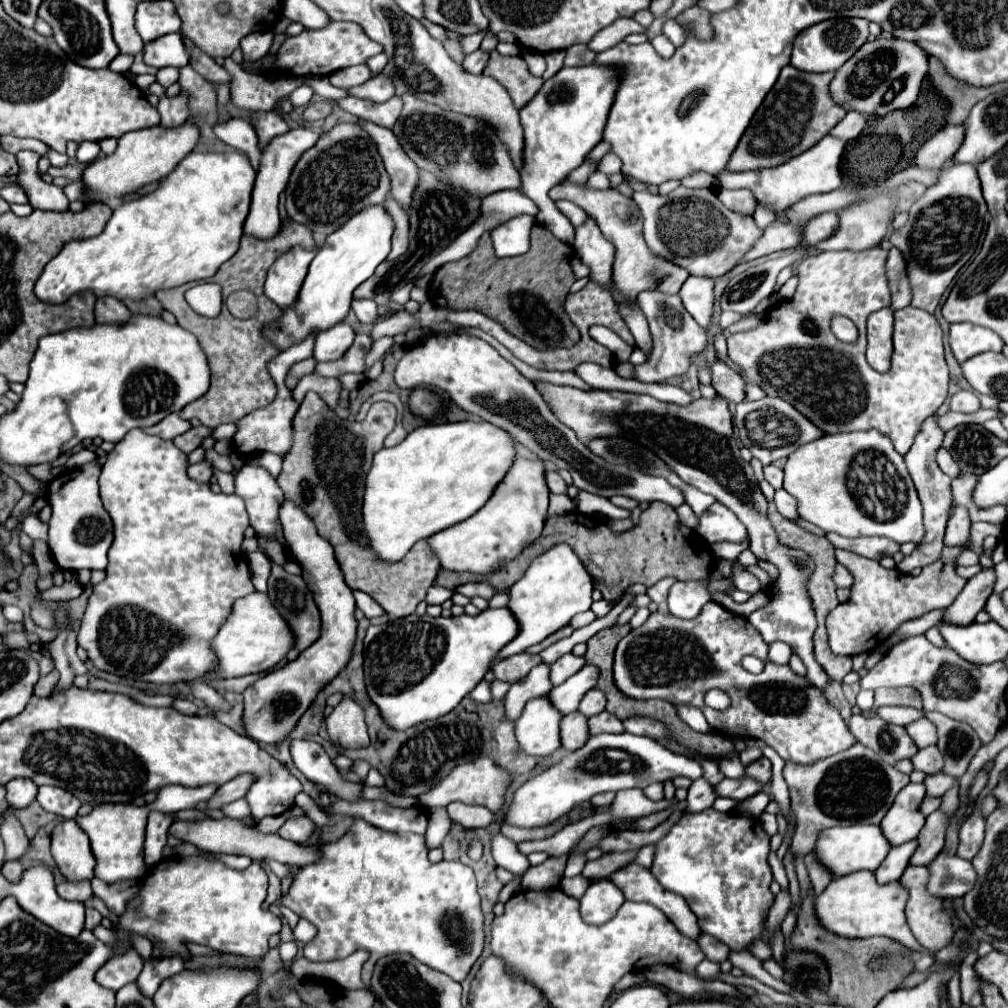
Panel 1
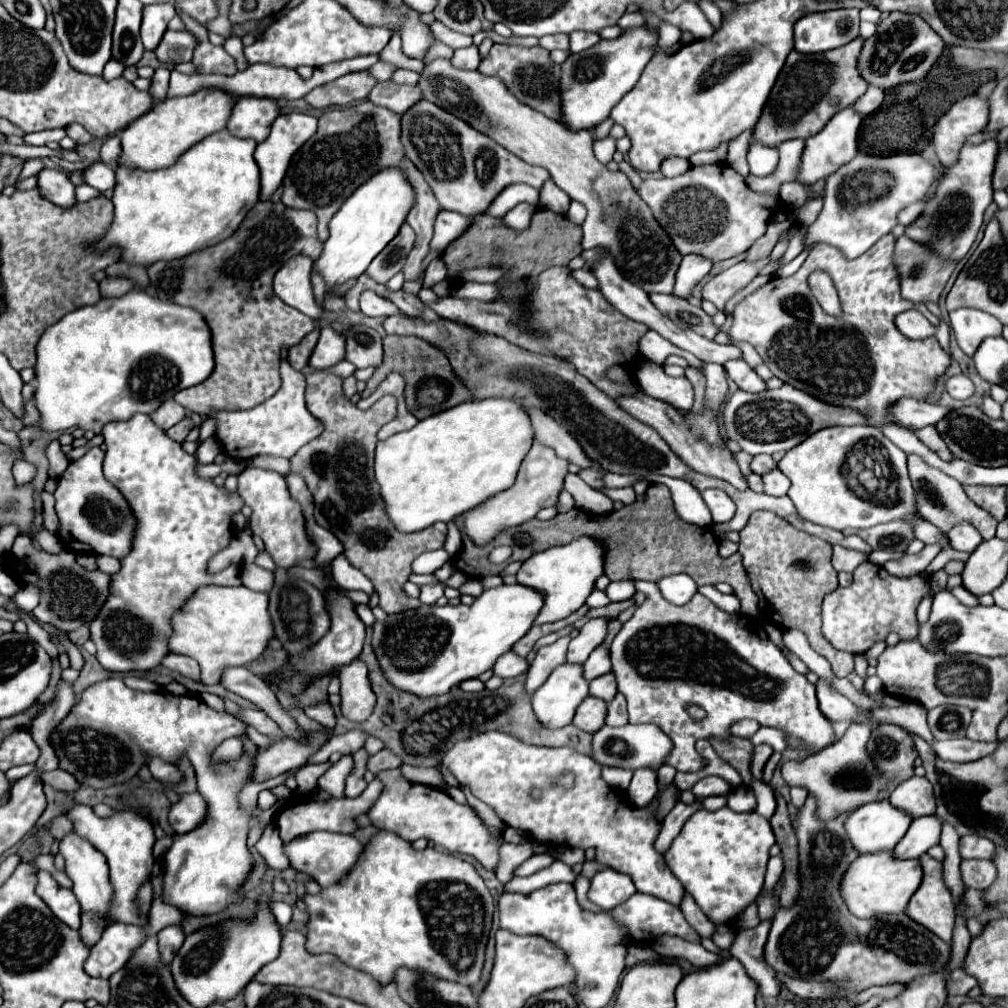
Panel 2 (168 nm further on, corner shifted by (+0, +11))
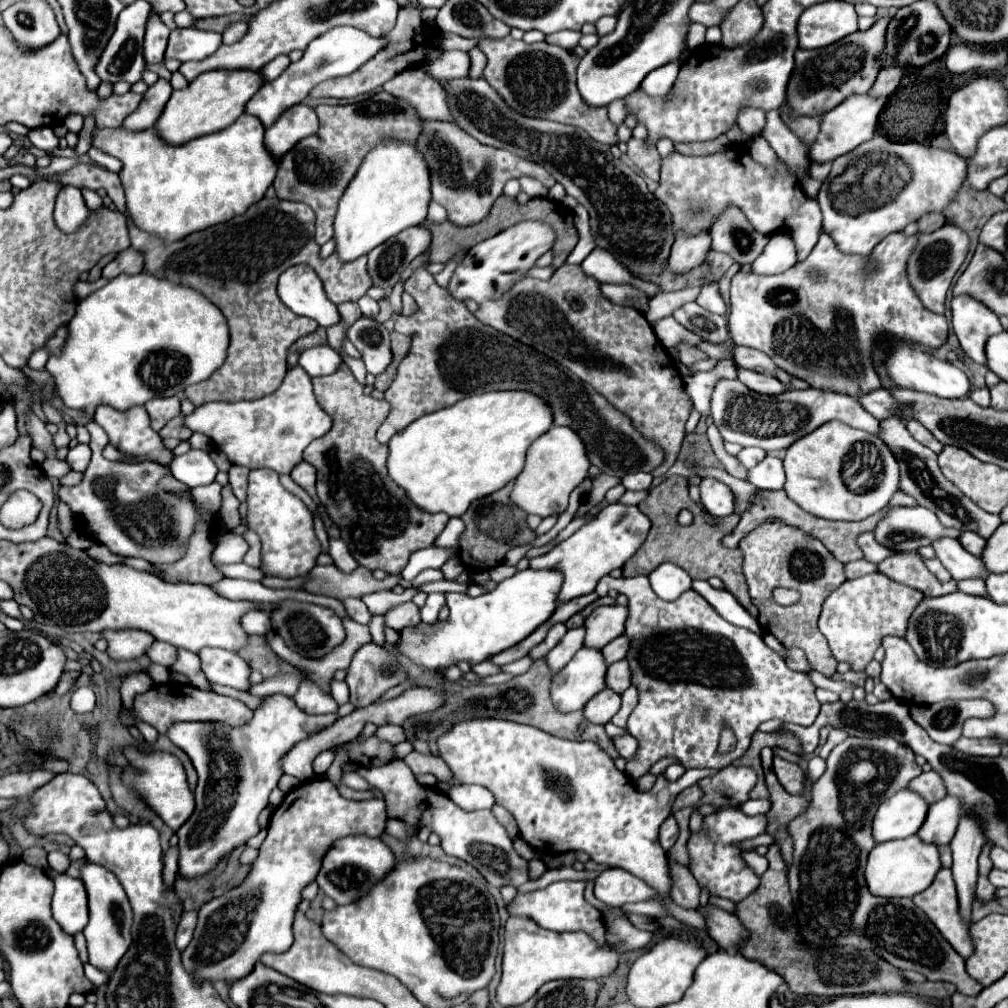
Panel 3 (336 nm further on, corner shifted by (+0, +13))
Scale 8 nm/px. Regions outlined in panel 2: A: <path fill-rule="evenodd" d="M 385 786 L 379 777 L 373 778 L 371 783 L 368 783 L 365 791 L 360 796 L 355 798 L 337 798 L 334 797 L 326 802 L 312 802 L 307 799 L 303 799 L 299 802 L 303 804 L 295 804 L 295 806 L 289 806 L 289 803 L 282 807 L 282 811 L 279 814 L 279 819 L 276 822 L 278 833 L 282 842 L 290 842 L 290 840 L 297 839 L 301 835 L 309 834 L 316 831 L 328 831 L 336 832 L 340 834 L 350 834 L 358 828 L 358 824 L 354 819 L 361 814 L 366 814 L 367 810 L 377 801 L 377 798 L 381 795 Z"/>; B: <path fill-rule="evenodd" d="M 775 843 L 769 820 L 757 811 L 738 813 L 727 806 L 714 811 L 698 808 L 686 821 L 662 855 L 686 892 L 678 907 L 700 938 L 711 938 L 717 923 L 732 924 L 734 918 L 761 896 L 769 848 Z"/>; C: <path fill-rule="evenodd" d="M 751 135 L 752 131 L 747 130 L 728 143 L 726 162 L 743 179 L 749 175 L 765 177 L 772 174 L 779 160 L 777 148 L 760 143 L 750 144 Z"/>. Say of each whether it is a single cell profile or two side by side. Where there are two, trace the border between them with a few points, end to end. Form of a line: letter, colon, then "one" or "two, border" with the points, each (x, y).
A: one
B: two, border (686, 894), (688, 893), (694, 899), (698, 907), (715, 924)
C: two, border (750, 144), (745, 155), (750, 174)

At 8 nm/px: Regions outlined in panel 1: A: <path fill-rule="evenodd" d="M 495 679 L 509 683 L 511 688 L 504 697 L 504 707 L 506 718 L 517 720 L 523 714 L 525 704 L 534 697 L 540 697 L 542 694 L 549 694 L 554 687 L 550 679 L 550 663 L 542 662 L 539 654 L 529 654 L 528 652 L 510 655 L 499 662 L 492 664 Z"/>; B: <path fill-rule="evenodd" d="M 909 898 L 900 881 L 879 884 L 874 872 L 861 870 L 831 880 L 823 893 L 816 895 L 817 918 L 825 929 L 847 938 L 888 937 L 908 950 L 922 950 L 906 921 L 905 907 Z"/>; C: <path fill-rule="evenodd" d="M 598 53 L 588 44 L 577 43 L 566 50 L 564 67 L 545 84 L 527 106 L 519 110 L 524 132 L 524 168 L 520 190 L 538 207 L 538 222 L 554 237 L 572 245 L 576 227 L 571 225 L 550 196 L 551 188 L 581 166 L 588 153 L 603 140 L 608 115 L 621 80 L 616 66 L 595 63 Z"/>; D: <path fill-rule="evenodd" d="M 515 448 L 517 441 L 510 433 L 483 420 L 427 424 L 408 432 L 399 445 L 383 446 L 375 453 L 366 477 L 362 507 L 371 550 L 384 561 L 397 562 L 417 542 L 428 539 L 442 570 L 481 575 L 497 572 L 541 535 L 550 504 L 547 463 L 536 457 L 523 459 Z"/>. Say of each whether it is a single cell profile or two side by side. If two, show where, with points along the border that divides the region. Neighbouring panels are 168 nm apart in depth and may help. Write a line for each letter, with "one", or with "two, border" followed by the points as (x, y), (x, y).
A: two, border (541, 662), (526, 675), (510, 685)
B: one
C: two, border (594, 62), (581, 66), (564, 67)
D: two, border (517, 453), (510, 468), (482, 507), (467, 518), (435, 532), (427, 538)

